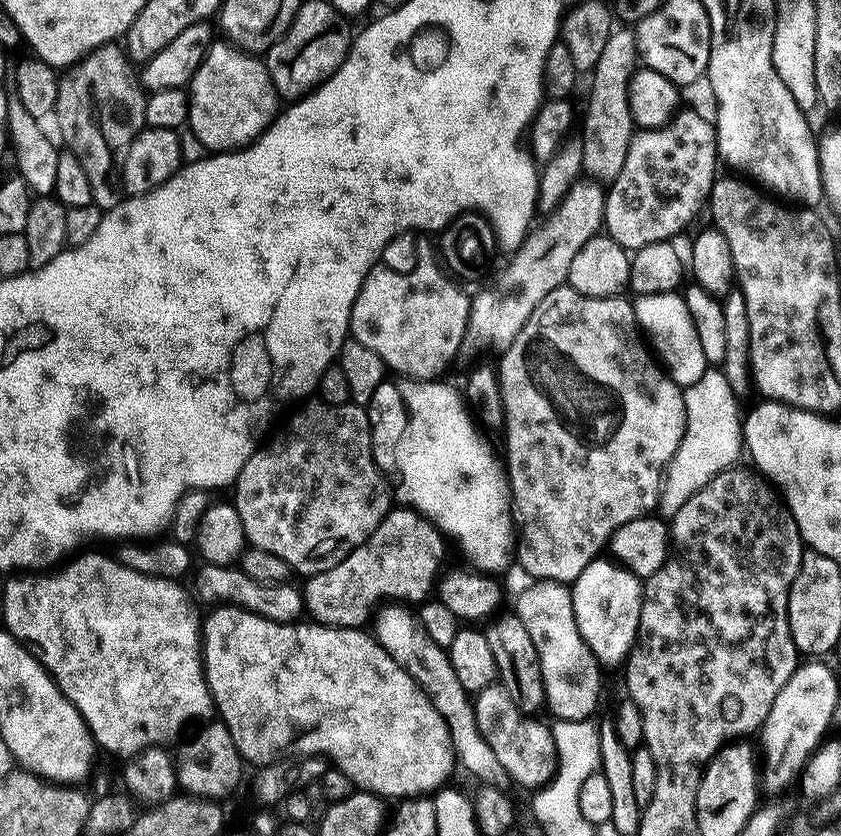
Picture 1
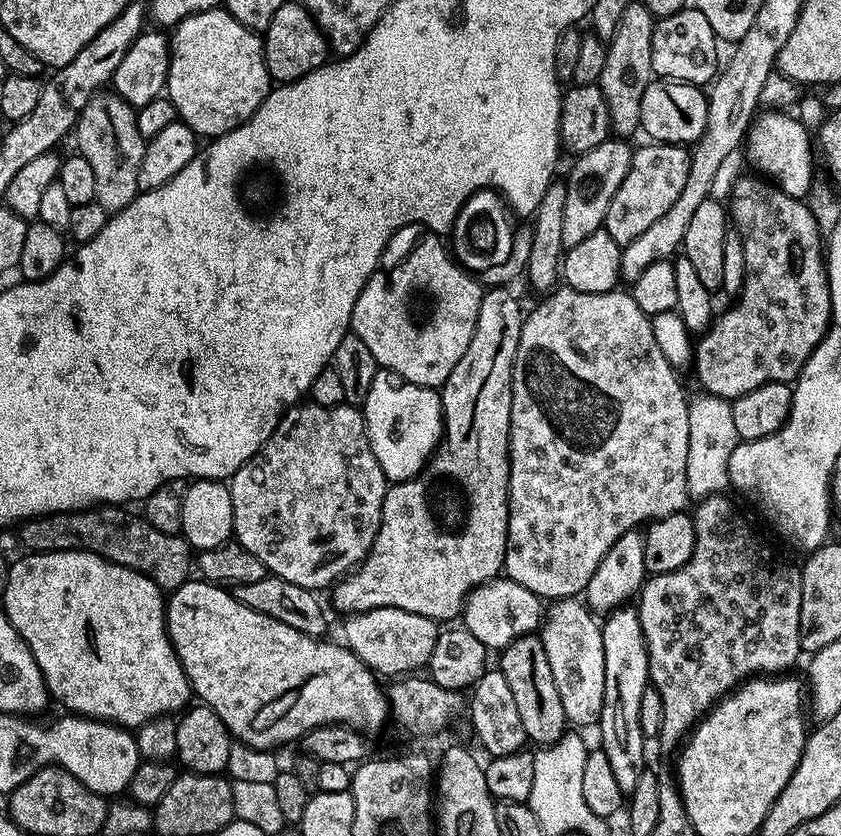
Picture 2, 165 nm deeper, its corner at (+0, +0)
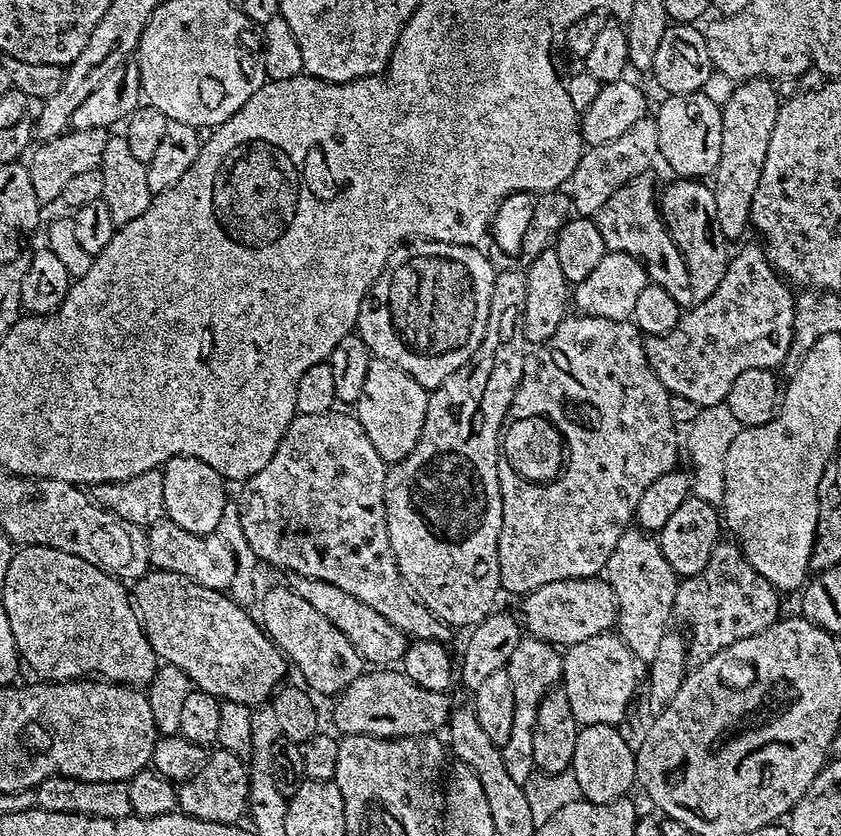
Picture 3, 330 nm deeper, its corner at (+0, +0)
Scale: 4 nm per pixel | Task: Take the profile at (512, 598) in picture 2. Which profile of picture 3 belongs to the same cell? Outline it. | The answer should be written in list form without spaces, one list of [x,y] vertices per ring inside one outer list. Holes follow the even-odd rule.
[[[604,578],[546,582],[546,586],[538,586],[538,590],[527,593],[523,600],[522,624],[527,635],[547,644],[567,646],[586,642],[586,638],[615,629],[618,624],[616,595]]]

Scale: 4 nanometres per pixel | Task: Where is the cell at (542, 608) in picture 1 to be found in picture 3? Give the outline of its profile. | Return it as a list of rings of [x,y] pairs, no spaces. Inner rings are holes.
[[[615,631],[594,634],[586,642],[567,645],[564,657],[562,691],[574,710],[577,725],[623,725],[628,703],[636,692],[636,667],[638,661]]]

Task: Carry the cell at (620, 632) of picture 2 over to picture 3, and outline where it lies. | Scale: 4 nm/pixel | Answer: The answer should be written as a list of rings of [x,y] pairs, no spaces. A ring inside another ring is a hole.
[[[630,526],[618,538],[614,554],[603,570],[608,584],[616,595],[618,635],[633,652],[637,661],[647,662],[654,658],[662,638],[669,632],[674,620],[674,594],[678,577],[676,571],[662,558],[657,537],[639,527]]]

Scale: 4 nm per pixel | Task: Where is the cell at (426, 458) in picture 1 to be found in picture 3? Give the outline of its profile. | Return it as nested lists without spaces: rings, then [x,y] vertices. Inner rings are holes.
[[[373,358],[366,382],[362,385],[362,398],[354,406],[354,415],[359,420],[366,438],[374,442],[374,450],[389,465],[404,460],[418,442],[426,418],[429,393],[418,381],[410,378],[398,366],[385,360]]]

